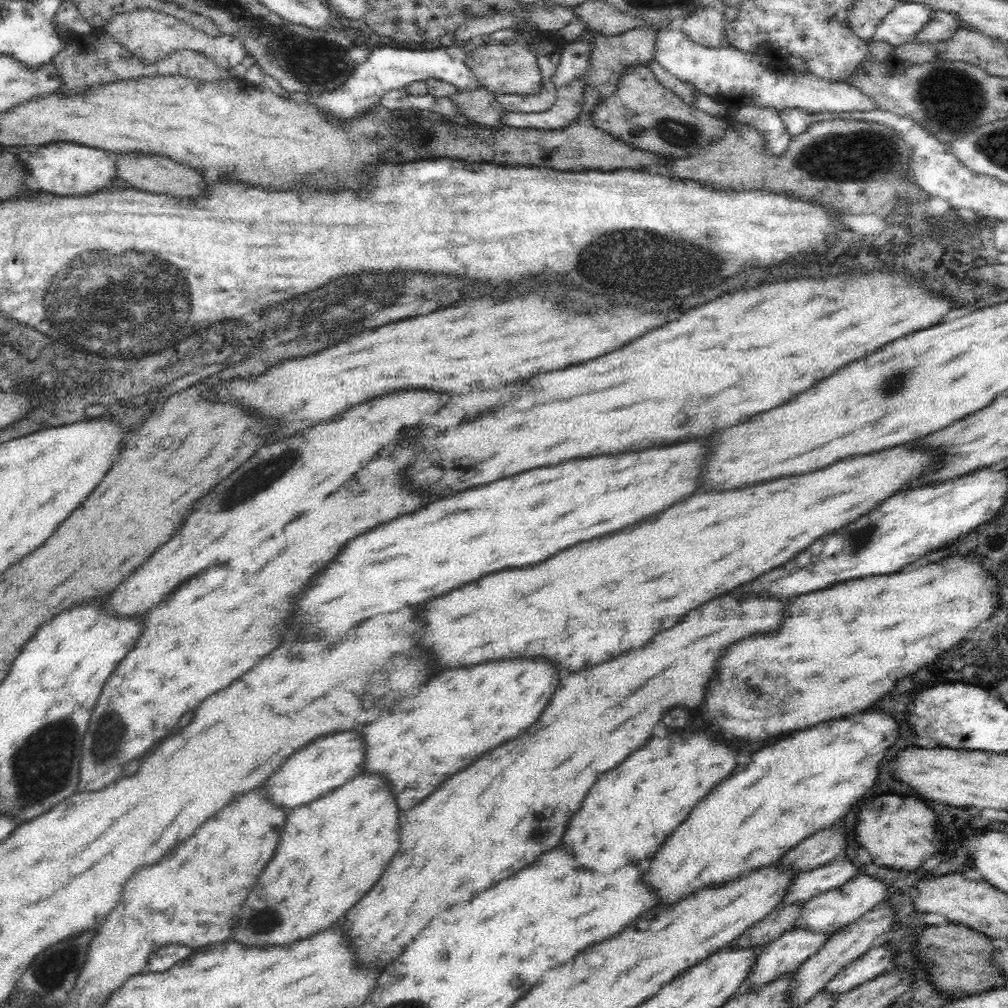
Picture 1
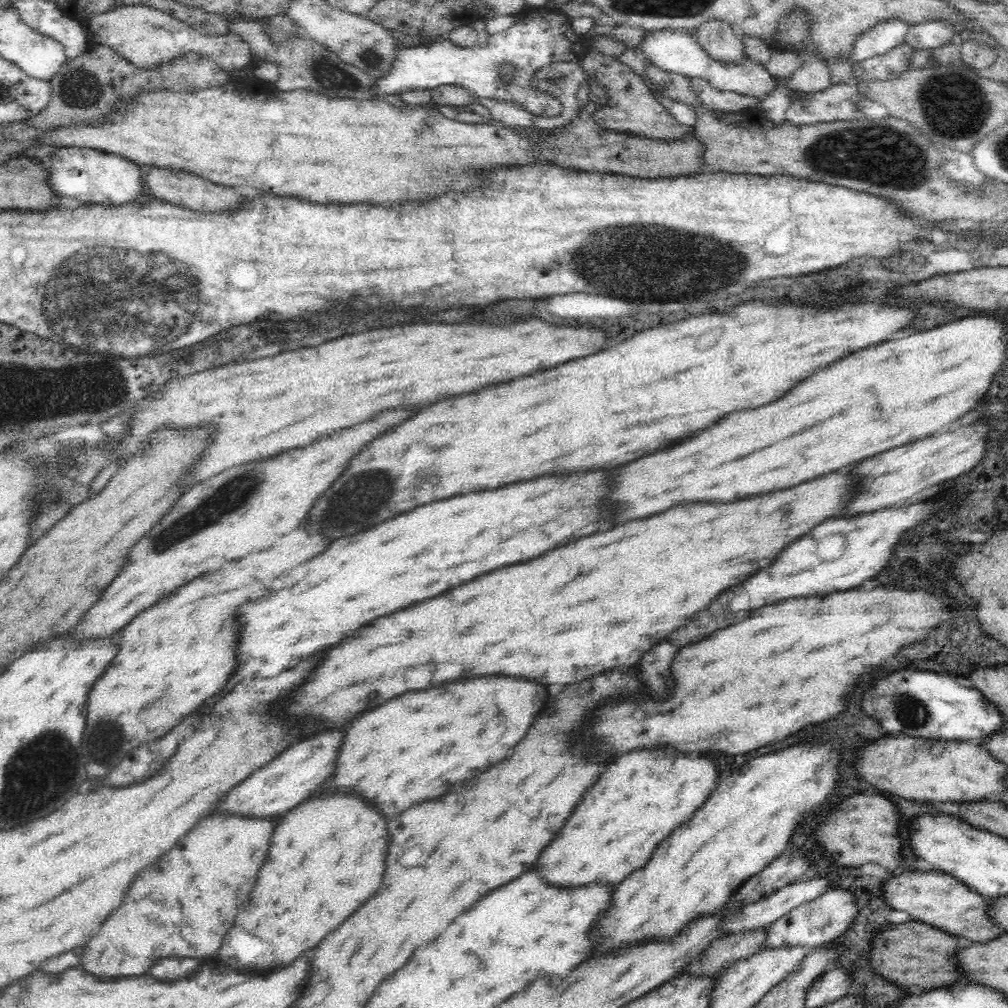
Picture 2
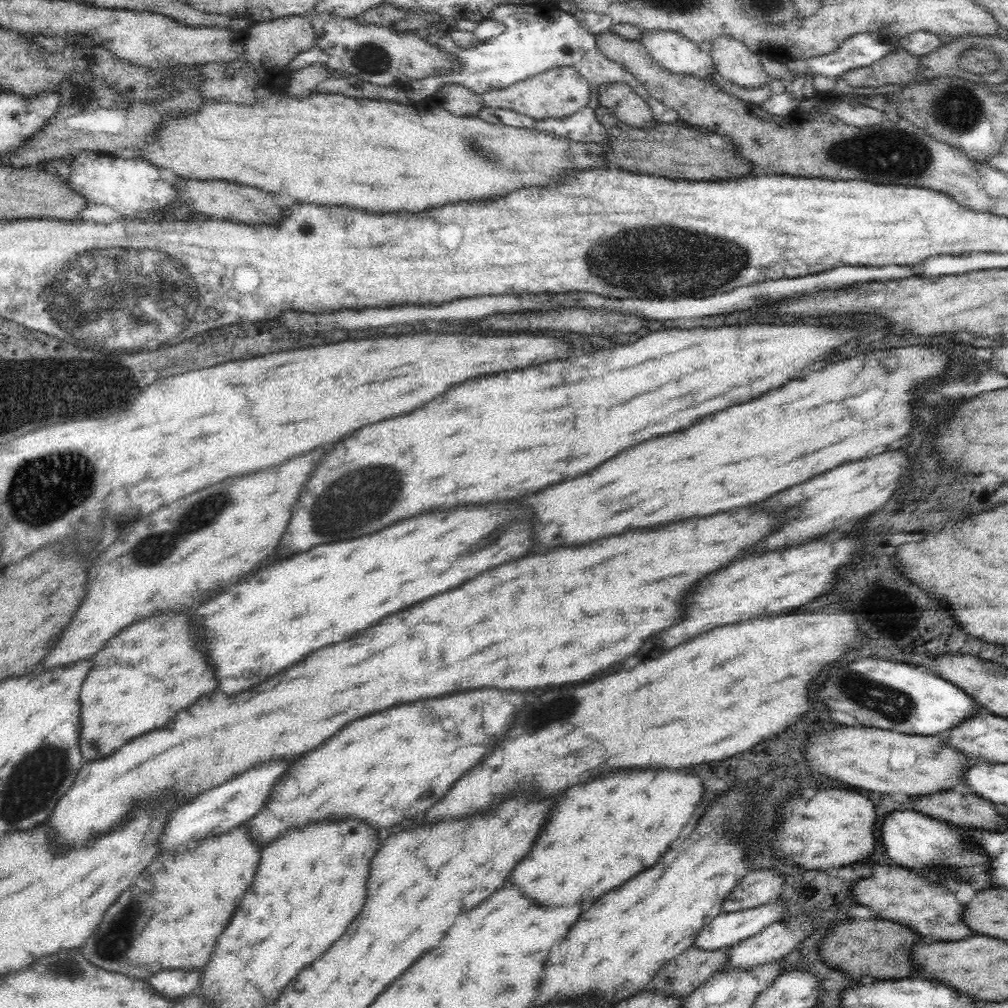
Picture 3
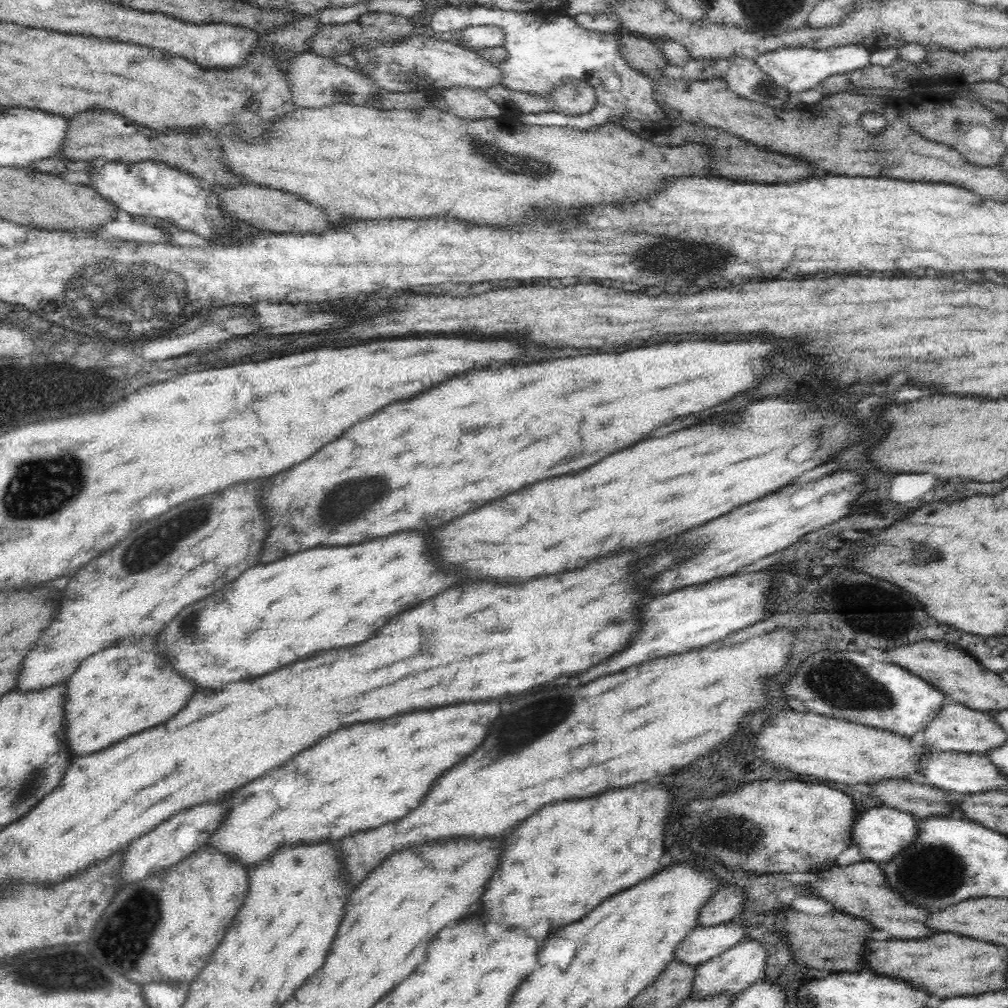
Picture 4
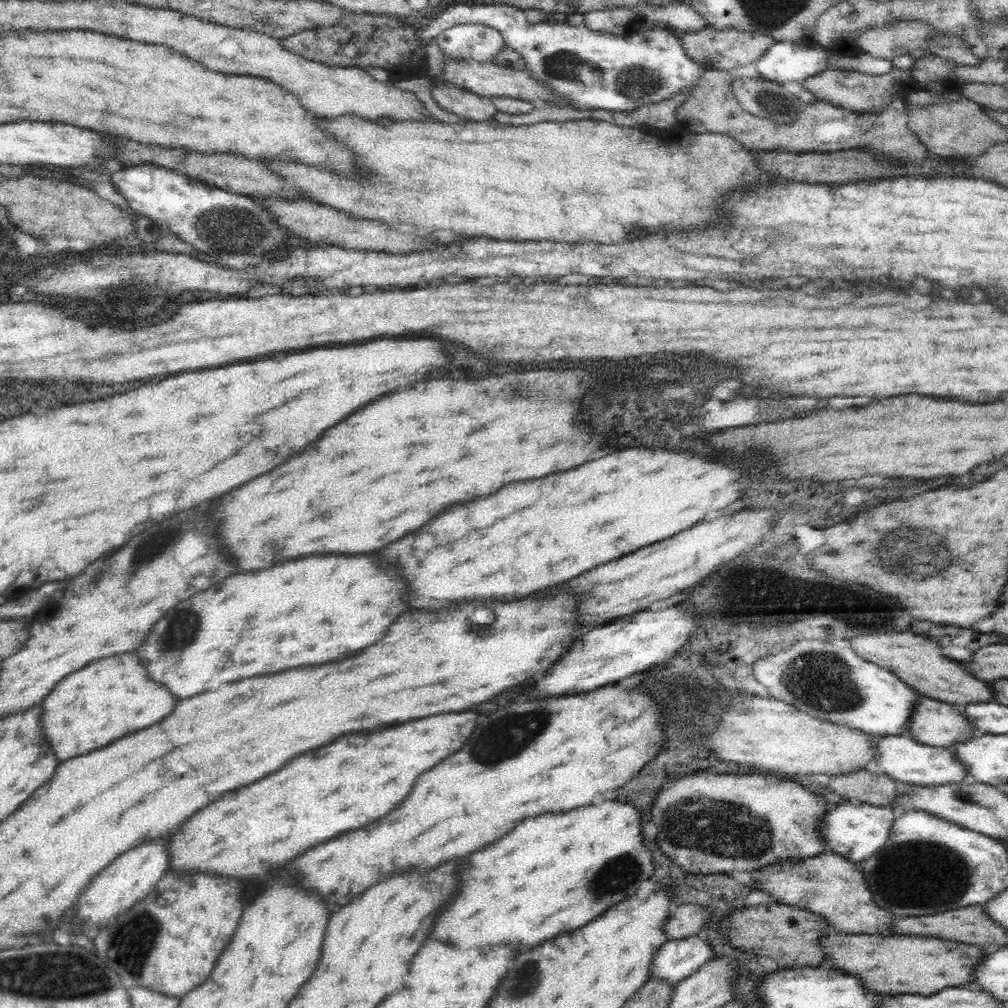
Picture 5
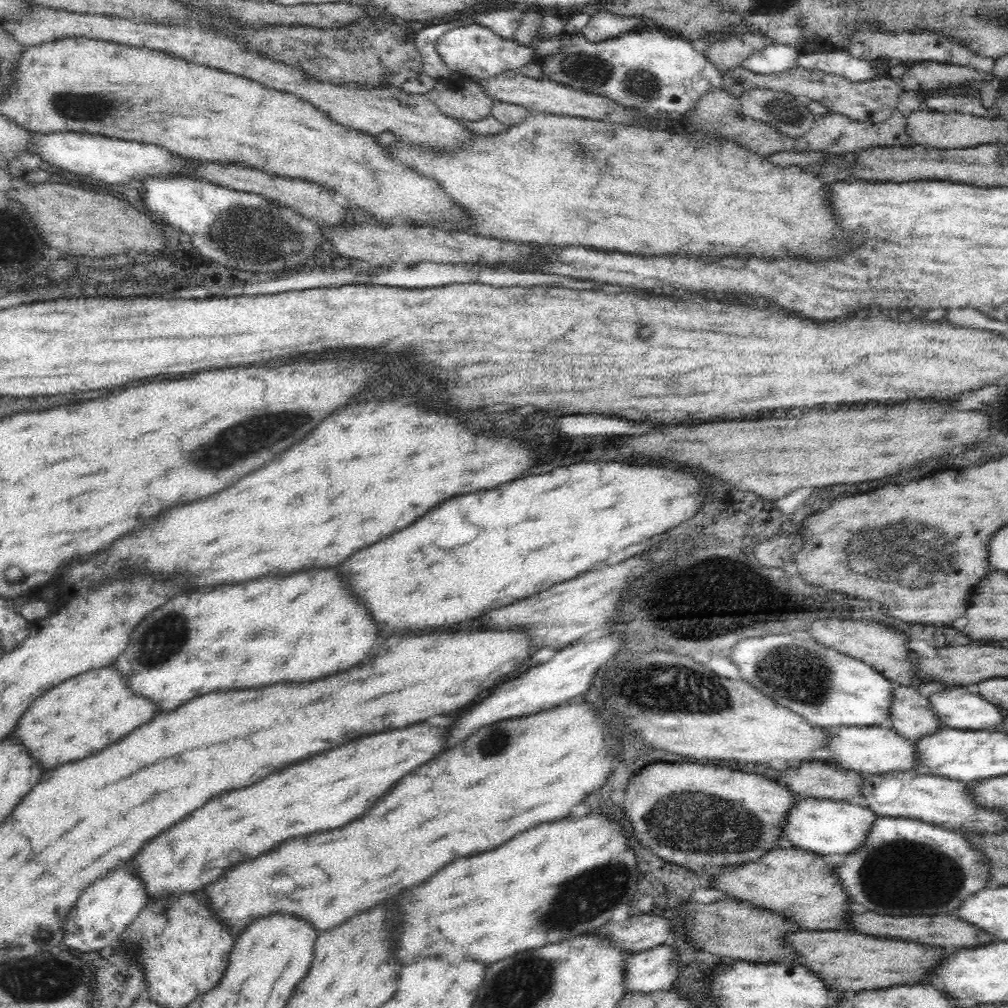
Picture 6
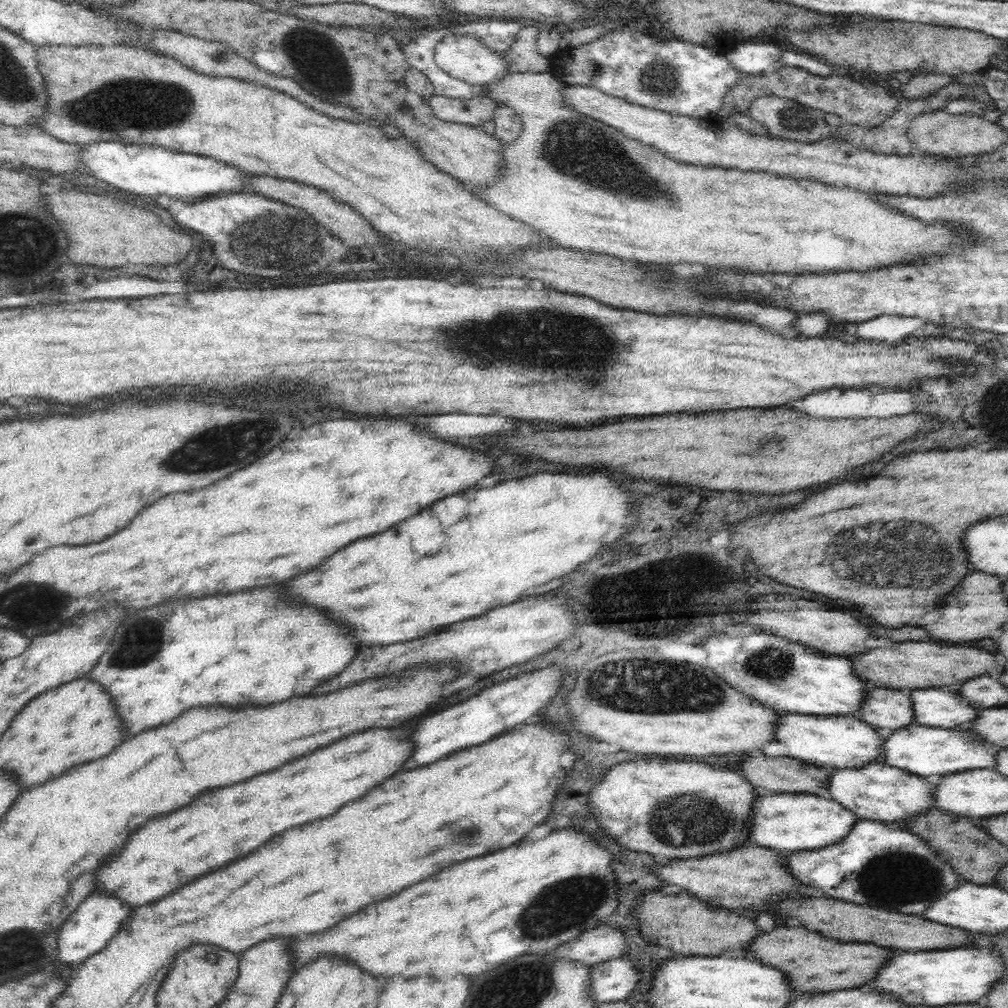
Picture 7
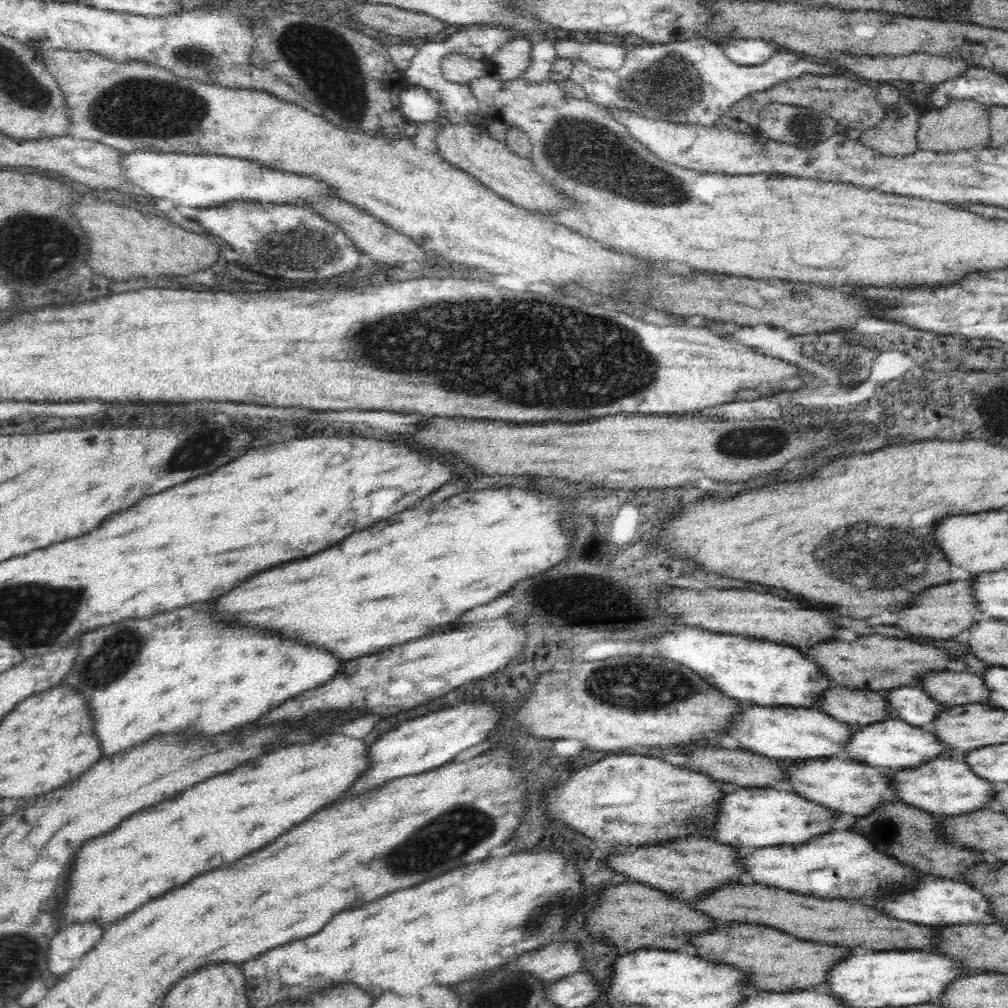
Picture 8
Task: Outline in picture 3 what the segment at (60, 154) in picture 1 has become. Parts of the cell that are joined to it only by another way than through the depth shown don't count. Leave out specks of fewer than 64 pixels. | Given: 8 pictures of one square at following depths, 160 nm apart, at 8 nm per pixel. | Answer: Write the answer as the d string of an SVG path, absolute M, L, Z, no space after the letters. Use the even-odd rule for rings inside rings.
M82 151L72 162L69 185L79 192L87 202L106 204L123 215L139 217L148 211L165 210L179 201L175 182L169 183L160 177L158 166L140 156L132 158L96 155L92 151Z

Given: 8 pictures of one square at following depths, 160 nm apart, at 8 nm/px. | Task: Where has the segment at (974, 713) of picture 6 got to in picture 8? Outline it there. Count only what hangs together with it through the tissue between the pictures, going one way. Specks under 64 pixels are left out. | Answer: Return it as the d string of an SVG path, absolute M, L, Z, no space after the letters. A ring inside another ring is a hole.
M918 686L891 688L885 694L888 718L898 718L910 726L930 724L944 706L929 698Z

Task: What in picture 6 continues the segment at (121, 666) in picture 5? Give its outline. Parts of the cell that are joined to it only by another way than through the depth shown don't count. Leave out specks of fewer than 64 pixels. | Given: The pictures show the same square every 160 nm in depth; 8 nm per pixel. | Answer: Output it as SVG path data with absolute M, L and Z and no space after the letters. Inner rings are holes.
M100 668L69 678L38 697L22 714L12 736L38 760L42 772L48 772L60 764L98 754L98 750L122 740L122 734L150 722L156 712L158 708L150 700L130 693L114 668Z

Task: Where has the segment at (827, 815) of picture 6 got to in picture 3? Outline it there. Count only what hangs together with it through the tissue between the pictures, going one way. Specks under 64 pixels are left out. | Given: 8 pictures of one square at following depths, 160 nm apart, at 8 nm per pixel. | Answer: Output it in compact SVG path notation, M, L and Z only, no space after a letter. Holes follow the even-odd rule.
M894 810L888 812L886 818L878 821L877 826L880 831L880 846L884 848L887 860L894 860L896 864L904 868L922 870L930 866L941 866L945 870L951 870L953 874L959 876L961 882L967 882L976 891L982 891L988 886L988 859L980 849L974 849L964 837L959 829L948 826L948 823L922 816L918 812L910 810Z

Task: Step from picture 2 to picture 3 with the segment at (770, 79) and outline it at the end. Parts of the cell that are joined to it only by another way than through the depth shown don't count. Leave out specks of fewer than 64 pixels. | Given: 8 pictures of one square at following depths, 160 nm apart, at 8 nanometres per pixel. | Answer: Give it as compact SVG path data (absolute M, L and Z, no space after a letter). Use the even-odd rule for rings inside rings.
M645 31L640 41L658 64L674 74L706 78L715 70L708 49L698 46L680 33Z

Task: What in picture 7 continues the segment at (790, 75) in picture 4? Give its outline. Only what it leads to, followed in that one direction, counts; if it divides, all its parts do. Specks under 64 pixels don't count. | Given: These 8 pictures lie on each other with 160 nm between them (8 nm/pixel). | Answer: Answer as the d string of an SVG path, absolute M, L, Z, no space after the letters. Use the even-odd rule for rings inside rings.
M742 42L729 51L727 59L740 72L748 75L763 74L775 68L780 49L766 43Z

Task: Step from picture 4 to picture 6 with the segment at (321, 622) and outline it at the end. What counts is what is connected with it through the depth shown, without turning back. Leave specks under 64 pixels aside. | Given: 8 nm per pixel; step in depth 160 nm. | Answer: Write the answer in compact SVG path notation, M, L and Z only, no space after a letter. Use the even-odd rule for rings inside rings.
M336 568L310 570L286 578L262 578L238 586L204 588L172 598L146 614L130 634L128 648L116 658L114 668L122 674L132 694L156 702L160 712L176 710L188 700L208 692L264 688L272 684L314 682L344 672L364 658L378 638L366 608L350 594Z

